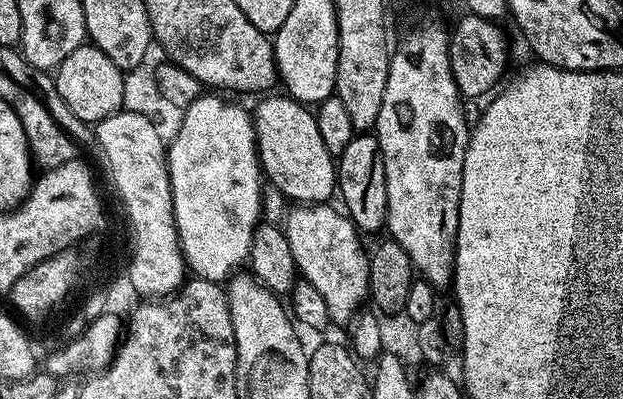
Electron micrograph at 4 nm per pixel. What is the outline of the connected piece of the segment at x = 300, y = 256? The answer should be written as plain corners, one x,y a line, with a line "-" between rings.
297,203
292,206
293,210
290,211
289,214
285,217
285,225
283,224
283,232
285,234
285,238
287,239
287,243
291,243
291,255
295,259
295,263
297,264
297,272
300,274
304,280
307,280
311,283
311,287
315,287
315,291
319,291
319,295
323,295
324,302
327,303
327,315
329,316
330,322
334,326
343,325
343,327
348,326
350,322
353,321
354,317
357,316
358,313
362,312
363,303
366,304
367,298
370,296
369,292
369,259
370,254
367,252
367,249
364,249
361,246
362,238
359,236
359,230
356,225
353,224
352,221
349,220
348,216
340,208
332,209
332,204
322,203
319,205
311,205
308,203

